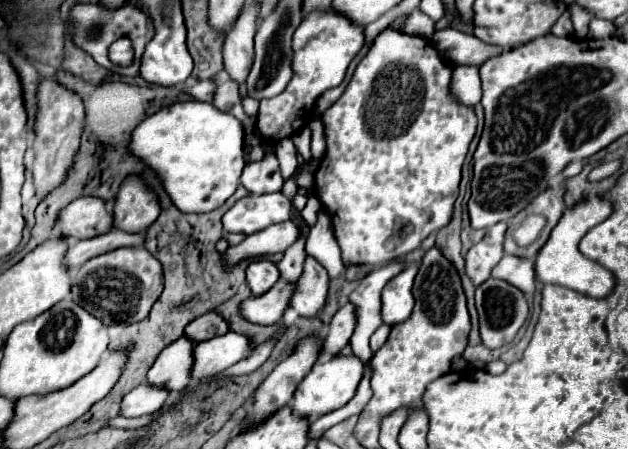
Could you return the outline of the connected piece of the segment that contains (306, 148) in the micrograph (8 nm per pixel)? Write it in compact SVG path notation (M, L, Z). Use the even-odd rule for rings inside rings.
M308 126L303 127L298 130L292 137L294 145L298 154L300 154L304 161L307 162L311 159L311 150L310 150L310 142L311 142L311 130Z

